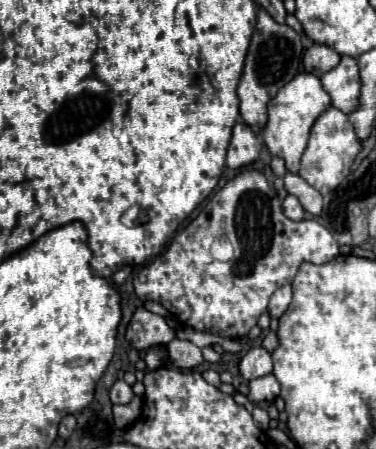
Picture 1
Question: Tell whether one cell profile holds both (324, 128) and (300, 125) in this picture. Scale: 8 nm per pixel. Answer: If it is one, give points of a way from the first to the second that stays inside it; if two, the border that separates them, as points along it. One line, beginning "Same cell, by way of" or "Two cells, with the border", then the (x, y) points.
Two cells, with the border (299, 175), (302, 154), (307, 148), (312, 126), (332, 105)

